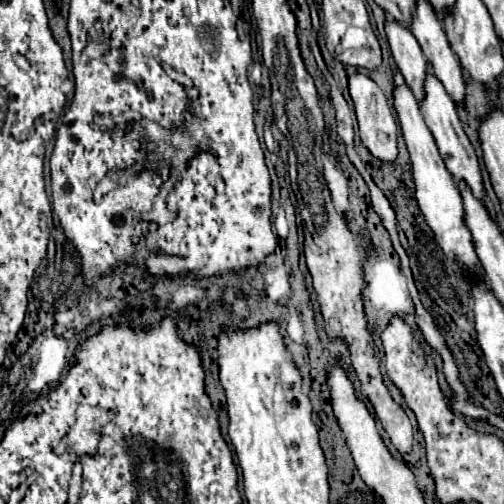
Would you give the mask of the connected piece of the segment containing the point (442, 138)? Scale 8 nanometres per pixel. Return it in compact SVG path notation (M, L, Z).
M428 65L428 79L426 79L426 97L424 97L424 103L420 103L420 111L424 115L424 121L426 121L428 129L432 131L432 135L436 139L436 145L438 145L440 157L446 163L446 169L452 173L454 179L468 183L468 187L472 189L474 197L482 205L486 205L486 189L484 189L482 171L480 171L480 163L478 163L476 151L474 151L470 139L466 137L466 133L462 129L462 123L460 123L460 117L458 117L458 111L456 111L454 101L448 97L448 93L442 87L442 83L432 75L430 65Z

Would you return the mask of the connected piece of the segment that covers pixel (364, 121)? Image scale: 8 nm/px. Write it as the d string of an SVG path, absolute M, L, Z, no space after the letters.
M356 73L356 75L350 77L350 97L354 101L362 143L382 163L394 163L396 157L398 157L398 147L396 147L398 127L396 127L392 109L388 107L388 101L386 101L386 95L382 93L382 89L370 77Z

